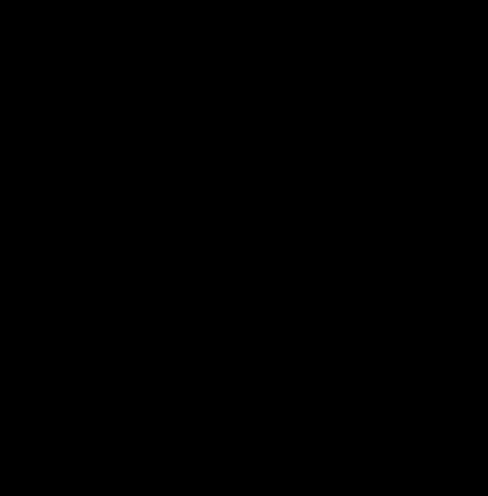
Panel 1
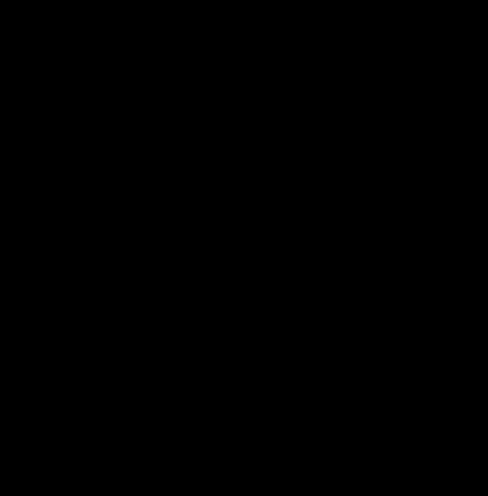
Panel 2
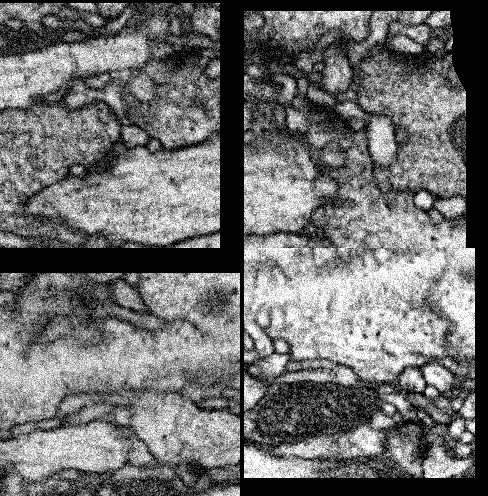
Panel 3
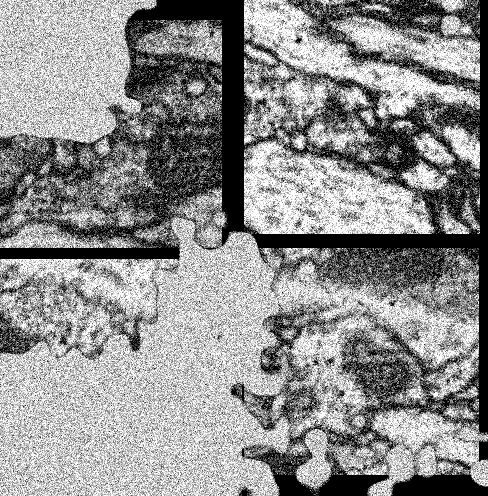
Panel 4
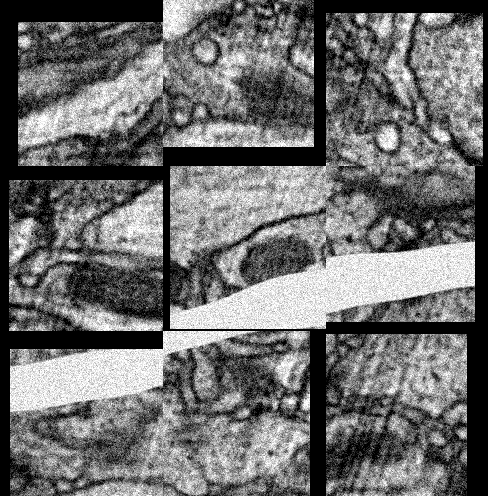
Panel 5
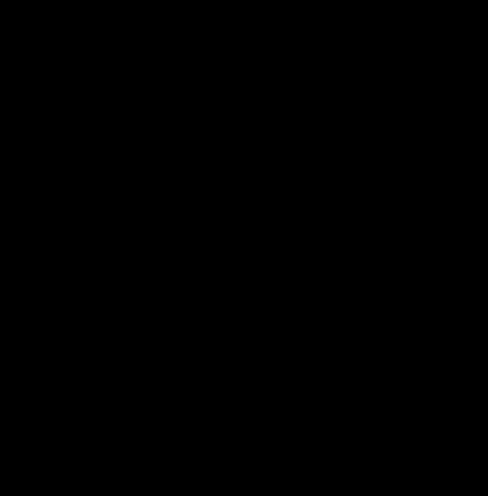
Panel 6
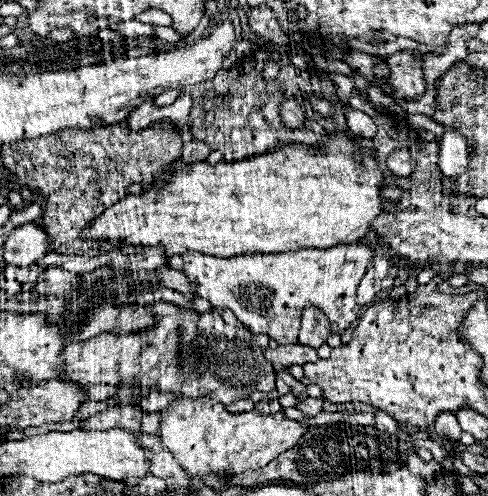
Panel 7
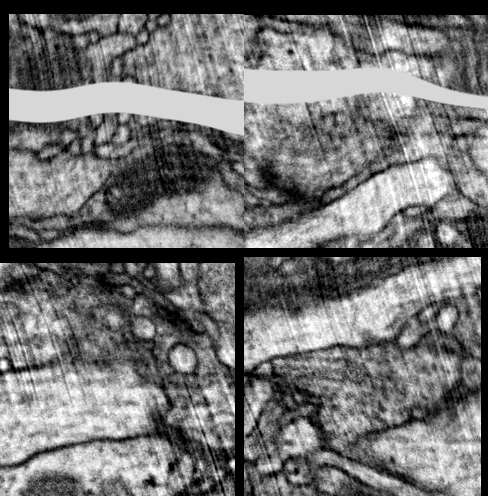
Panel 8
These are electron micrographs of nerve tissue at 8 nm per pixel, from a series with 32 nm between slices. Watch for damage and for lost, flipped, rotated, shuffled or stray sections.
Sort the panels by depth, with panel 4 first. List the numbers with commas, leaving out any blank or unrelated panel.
4, 5, 8, 7, 3

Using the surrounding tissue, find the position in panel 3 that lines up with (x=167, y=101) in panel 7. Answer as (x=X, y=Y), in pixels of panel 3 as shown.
(x=98, y=85)

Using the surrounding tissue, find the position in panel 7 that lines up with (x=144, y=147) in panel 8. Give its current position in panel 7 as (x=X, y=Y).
(x=338, y=421)

